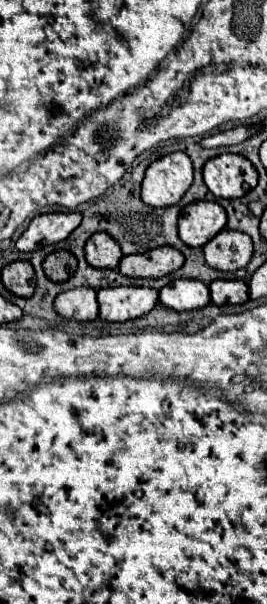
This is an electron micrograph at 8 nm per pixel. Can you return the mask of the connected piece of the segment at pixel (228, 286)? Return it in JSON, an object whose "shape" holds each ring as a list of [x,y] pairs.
{"shape":[[[214,281],[210,283],[210,297],[212,297],[212,305],[240,305],[244,301],[248,301],[248,285],[244,281]]]}

